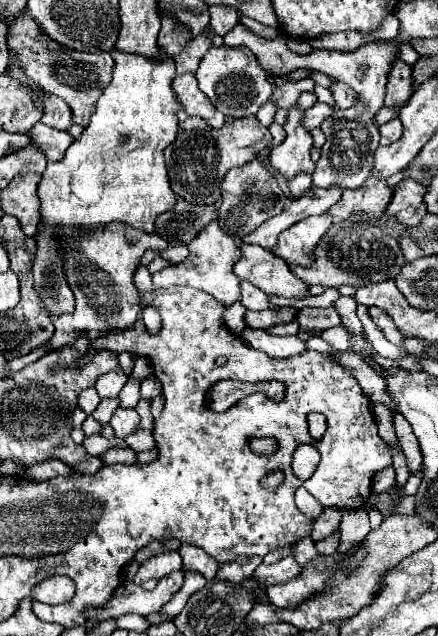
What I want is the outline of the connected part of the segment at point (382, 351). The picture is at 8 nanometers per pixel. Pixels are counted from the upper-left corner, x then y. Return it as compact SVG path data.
M358 306L358 318L362 320L366 338L372 342L374 350L376 350L380 356L390 358L390 360L400 360L400 358L412 356L412 354L408 354L402 346L396 346L396 344L392 344L392 342L388 342L388 340L384 338L384 334L382 334L382 332L376 328L376 324L370 320L366 306Z

